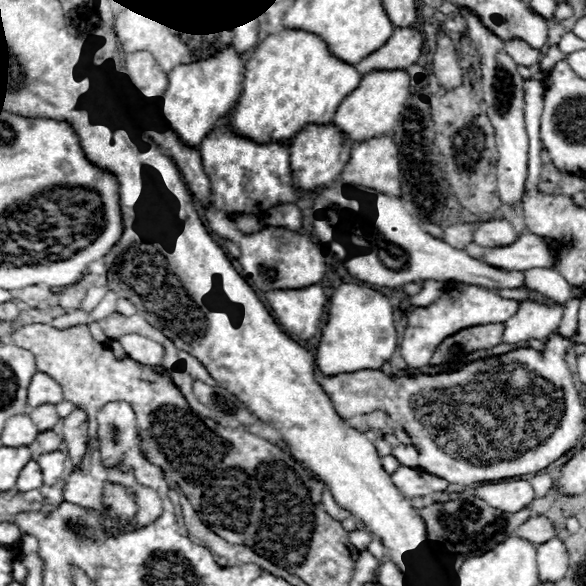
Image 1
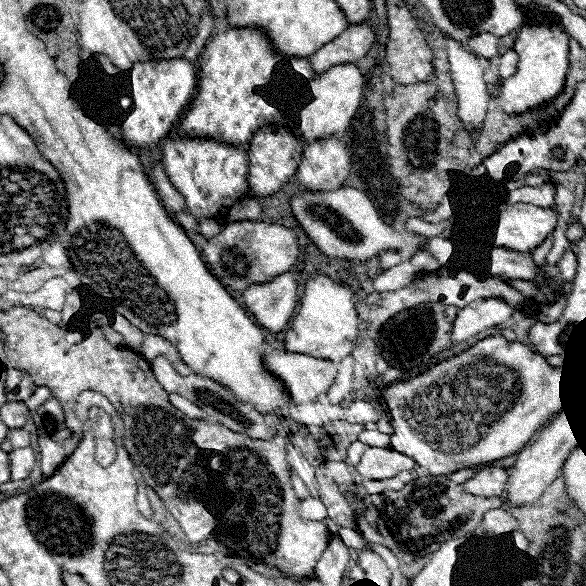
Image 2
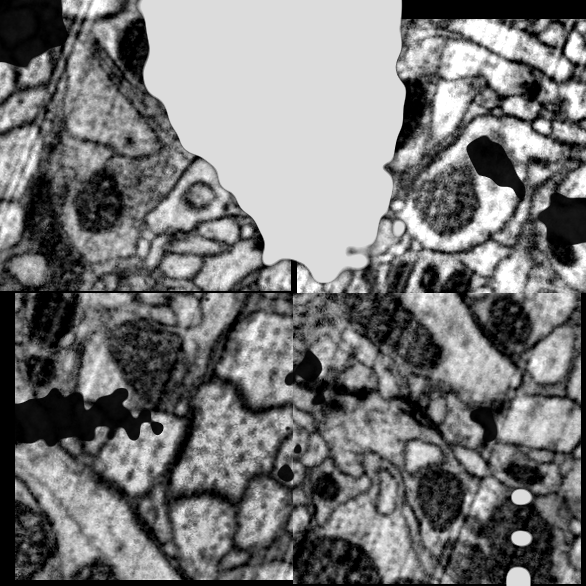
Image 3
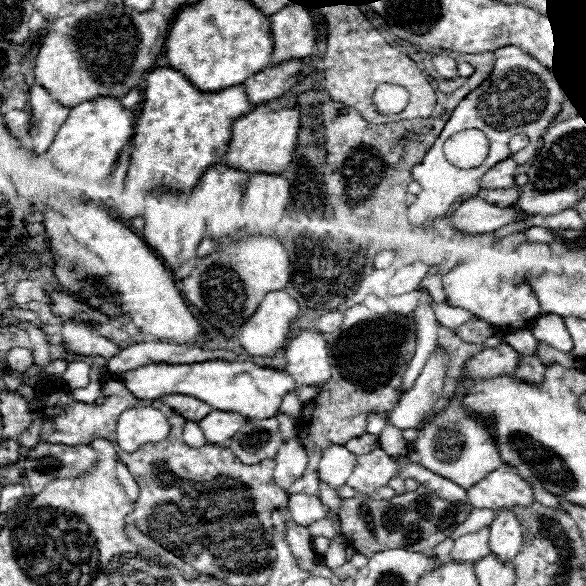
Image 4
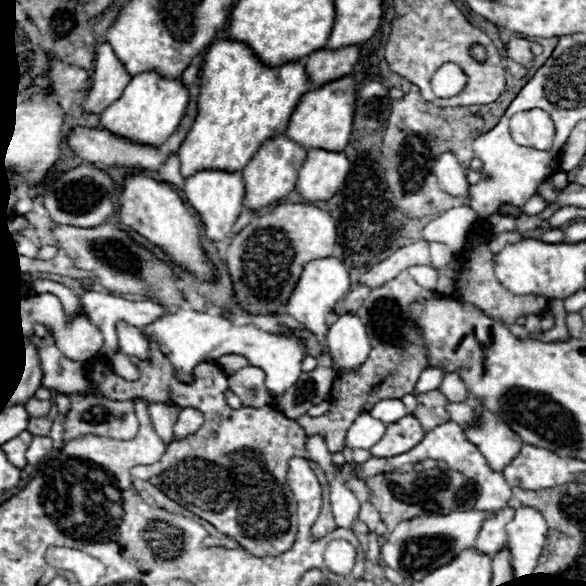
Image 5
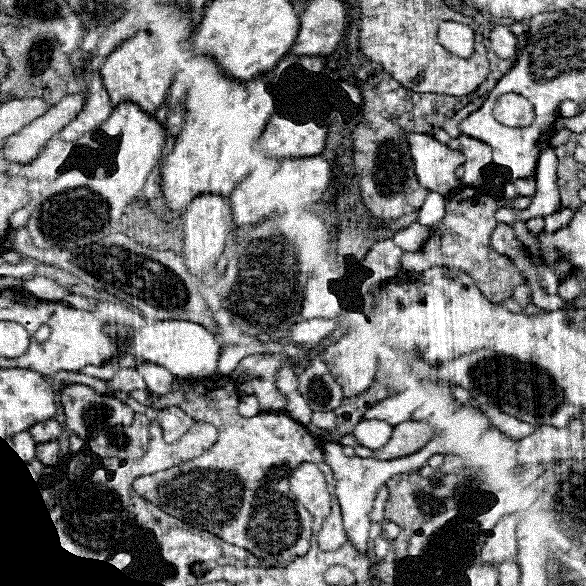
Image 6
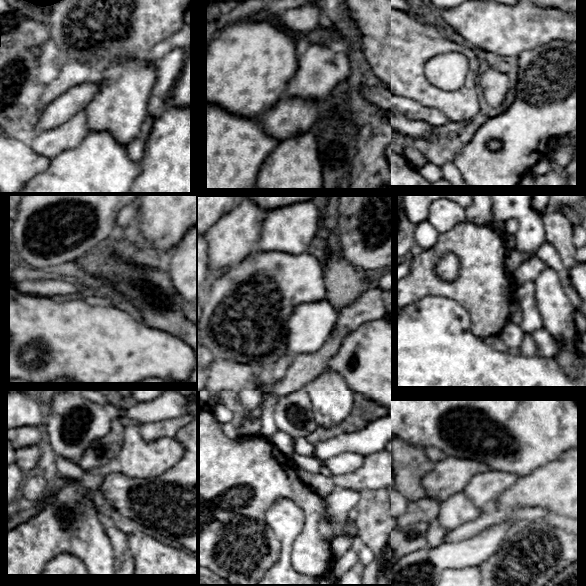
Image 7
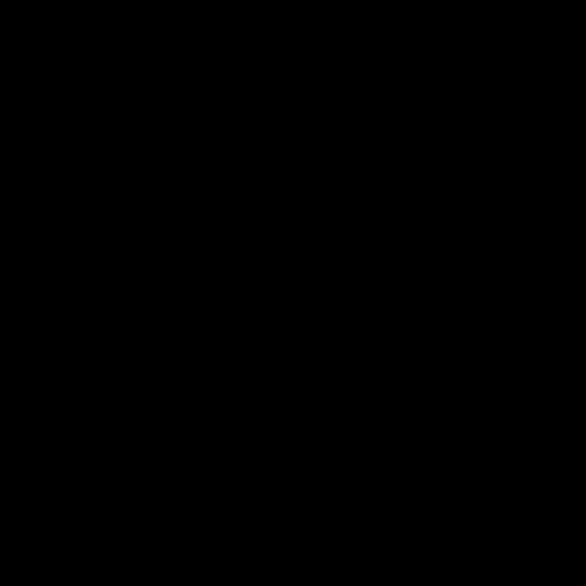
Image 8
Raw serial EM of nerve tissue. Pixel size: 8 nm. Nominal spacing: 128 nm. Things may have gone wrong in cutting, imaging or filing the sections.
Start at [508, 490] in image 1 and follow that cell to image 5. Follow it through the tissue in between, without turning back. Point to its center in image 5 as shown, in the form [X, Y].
[535, 468]

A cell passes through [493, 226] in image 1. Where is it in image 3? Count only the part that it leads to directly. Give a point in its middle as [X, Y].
[178, 266]

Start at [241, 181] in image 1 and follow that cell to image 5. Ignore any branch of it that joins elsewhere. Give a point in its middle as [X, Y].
[218, 197]

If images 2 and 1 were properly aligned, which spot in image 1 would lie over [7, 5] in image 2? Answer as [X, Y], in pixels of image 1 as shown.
[48, 15]

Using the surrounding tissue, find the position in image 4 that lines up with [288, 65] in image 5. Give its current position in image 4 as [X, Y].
[219, 102]

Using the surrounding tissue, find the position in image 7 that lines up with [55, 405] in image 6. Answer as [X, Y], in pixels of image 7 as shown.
[35, 406]

